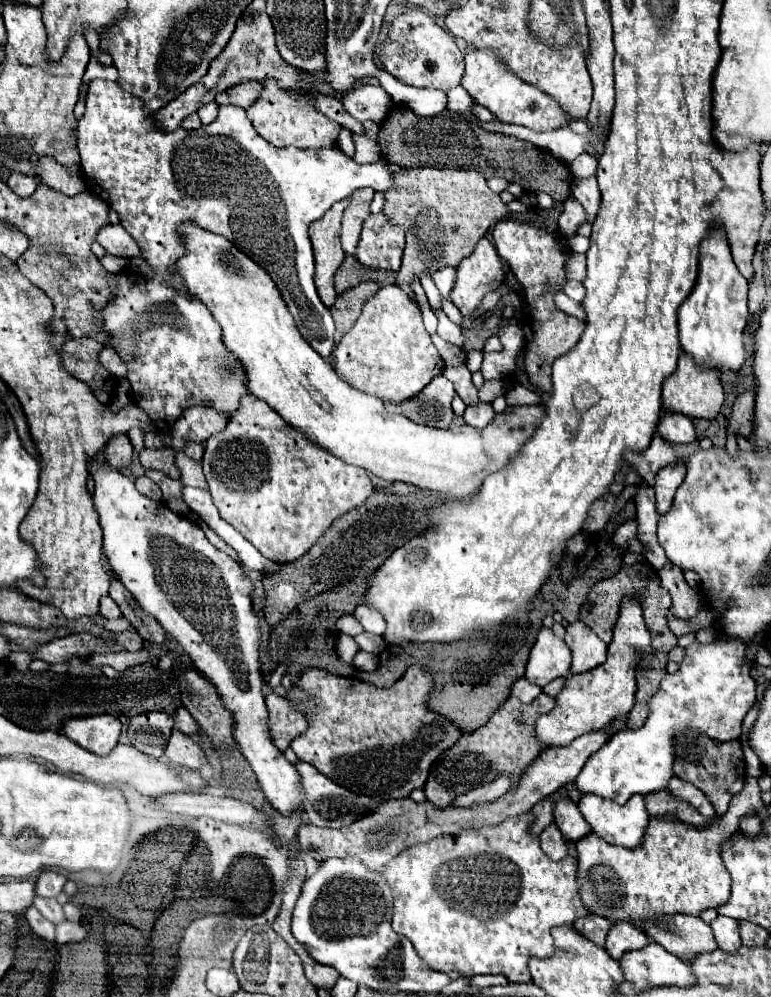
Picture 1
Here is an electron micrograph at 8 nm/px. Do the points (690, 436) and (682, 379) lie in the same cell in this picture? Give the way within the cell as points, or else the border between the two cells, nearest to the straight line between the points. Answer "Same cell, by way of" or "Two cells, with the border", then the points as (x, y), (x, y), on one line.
Two cells, with the border (663, 408), (667, 408), (667, 410), (671, 412), (683, 413), (683, 416), (691, 417), (694, 421)

